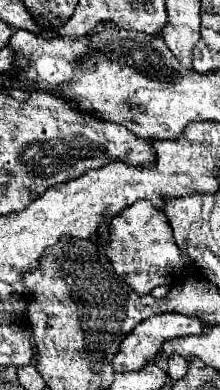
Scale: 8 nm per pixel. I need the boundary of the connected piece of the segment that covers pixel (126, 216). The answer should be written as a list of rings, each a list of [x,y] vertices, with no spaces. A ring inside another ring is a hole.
[[[137,200],[137,204],[131,204],[129,208],[125,208],[125,212],[121,212],[121,216],[115,216],[111,220],[111,242],[105,250],[117,274],[127,284],[131,284],[131,288],[139,296],[149,294],[161,284],[175,284],[183,270],[181,252],[173,240],[171,224],[159,208],[149,204],[149,200]]]

